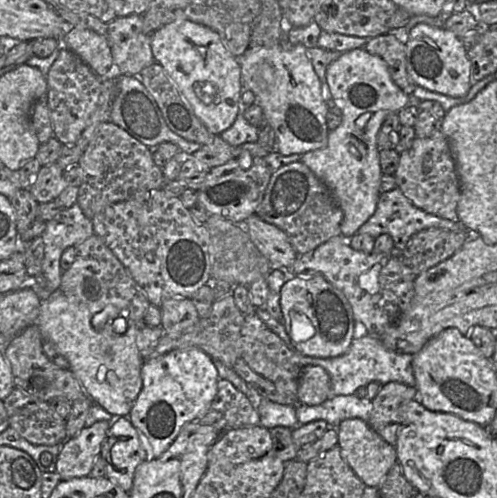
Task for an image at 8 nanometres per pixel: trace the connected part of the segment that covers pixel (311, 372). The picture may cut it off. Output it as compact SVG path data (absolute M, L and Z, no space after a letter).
M318 365L302 368L297 390L297 402L307 406L319 405L332 396L328 372Z

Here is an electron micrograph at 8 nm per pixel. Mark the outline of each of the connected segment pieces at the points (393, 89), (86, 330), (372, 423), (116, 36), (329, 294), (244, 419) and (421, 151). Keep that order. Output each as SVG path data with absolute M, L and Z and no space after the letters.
M355 48L329 64L326 80L332 99L344 102L340 125L329 131L325 147L306 152L300 161L328 188L343 212L341 236L350 238L374 214L381 194L382 171L377 134L385 117L409 105L409 96L391 78L383 58Z
M58 290L42 301L35 325L43 340L49 341L68 360L69 369L93 403L102 406L114 417L128 417L142 388L141 369L145 359L137 347L136 338L144 323L120 315L116 320L126 327L126 331L116 333L113 323L101 330L94 329L93 316L84 303Z
M388 382L381 385L372 402L368 419L369 426L387 443L395 446L401 425L401 407L404 403L416 399L418 390L400 382Z
M142 15L119 17L107 25L115 72L138 77L145 67L155 63L151 34L143 32Z
M321 275L296 276L287 280L281 287L280 308L290 344L303 355L316 358L340 356L356 336L356 324L346 296Z
M218 379L217 393L206 413L194 420L210 425L218 432L260 425L259 414L245 394L230 381Z
M441 130L427 138L416 137L410 148L400 153L394 177L397 188L416 207L443 219L453 222L459 220L457 205L460 199L460 181L448 141Z

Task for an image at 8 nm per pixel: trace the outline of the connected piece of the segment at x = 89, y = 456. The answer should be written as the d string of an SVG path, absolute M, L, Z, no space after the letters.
M108 421L95 422L63 442L56 462L56 472L61 480L89 476L95 460L100 456L110 424Z

